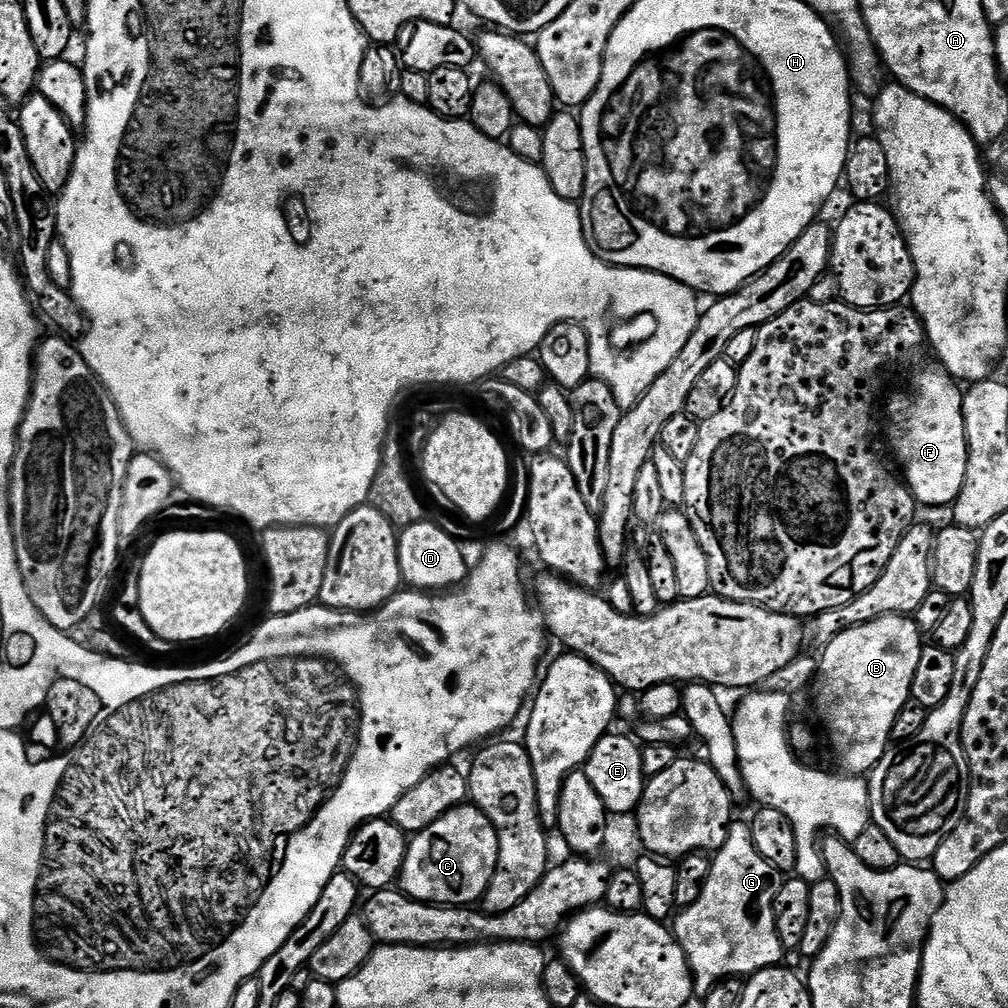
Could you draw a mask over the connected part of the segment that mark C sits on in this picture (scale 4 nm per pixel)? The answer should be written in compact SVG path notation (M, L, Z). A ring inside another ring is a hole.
M465 802L459 808L451 808L434 826L415 833L408 841L408 853L398 877L399 887L411 900L421 900L424 904L442 904L445 906L472 906L483 897L494 878L498 866L498 834L486 818L482 809Z

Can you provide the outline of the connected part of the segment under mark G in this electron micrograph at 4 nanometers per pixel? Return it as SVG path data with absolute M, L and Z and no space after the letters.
M733 822L728 825L728 837L721 848L715 849L711 857L712 869L706 886L698 900L679 909L674 916L674 935L688 959L692 971L692 990L697 997L705 994L721 980L747 978L756 972L777 967L786 956L780 944L778 930L774 926L774 898L778 887L778 874L758 850L754 850L752 829L747 823Z

